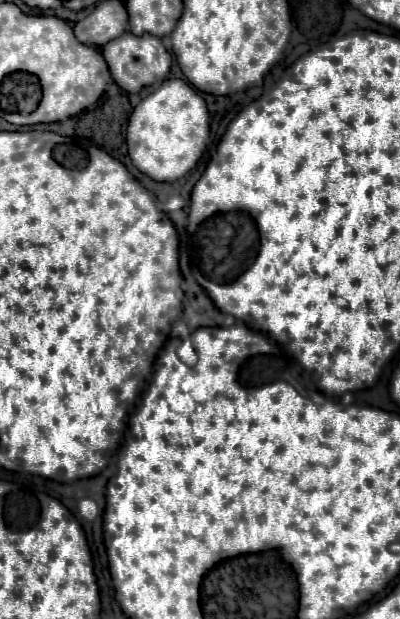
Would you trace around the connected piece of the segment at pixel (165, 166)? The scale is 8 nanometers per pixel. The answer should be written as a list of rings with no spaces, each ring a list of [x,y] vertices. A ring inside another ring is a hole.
[[[170,79],[142,99],[128,121],[126,143],[134,167],[154,181],[184,177],[202,157],[208,139],[208,109],[204,99],[182,79]]]

